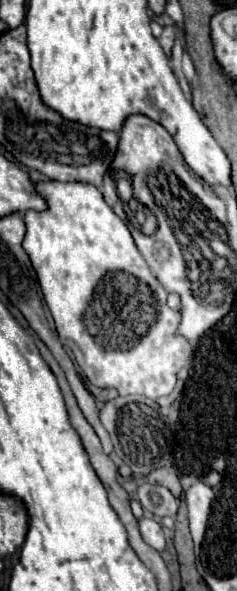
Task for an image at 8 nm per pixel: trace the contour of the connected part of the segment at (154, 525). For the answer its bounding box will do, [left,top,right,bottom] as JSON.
[139,518,165,552]

